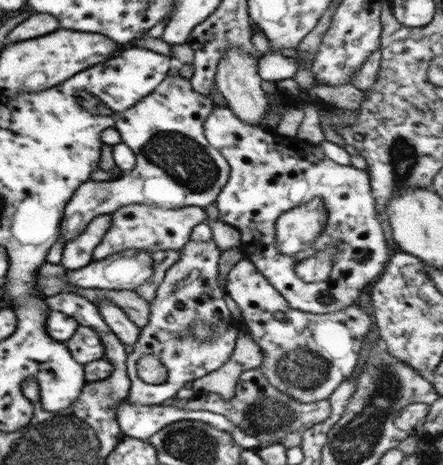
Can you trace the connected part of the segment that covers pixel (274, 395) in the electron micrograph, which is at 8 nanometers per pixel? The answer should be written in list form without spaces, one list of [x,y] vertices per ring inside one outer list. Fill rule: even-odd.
[[[260,368],[245,371],[240,377],[238,377],[235,395],[230,400],[224,400],[216,393],[200,390],[196,391],[194,396],[188,400],[181,400],[180,406],[186,410],[208,410],[208,412],[226,415],[236,426],[238,426],[239,430],[242,430],[242,432],[246,434],[250,434],[250,436],[254,436],[254,438],[258,438],[258,440],[260,440],[260,448],[280,444],[280,440],[282,440],[286,434],[312,429],[316,424],[324,422],[327,418],[330,418],[331,415],[331,404],[328,399],[302,404],[299,400],[280,392],[275,386],[272,386],[268,380],[266,380],[266,377],[262,375]]]

